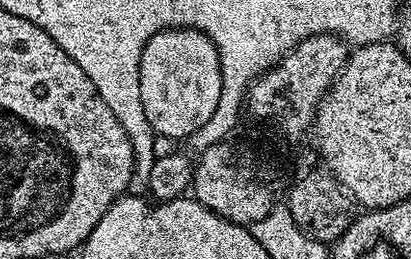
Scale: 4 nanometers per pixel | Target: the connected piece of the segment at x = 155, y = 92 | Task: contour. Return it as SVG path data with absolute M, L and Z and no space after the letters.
M167 28L149 39L139 62L139 98L143 98L147 122L158 137L181 140L195 135L204 124L206 127L219 106L222 90L221 63L211 38L194 28Z

